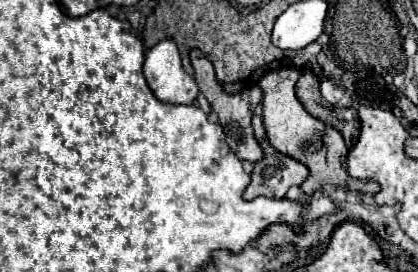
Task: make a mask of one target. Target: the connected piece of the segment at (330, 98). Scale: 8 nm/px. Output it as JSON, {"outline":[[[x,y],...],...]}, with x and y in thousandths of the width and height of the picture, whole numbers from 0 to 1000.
{"outline":[[[768,287],[768,346],[787,382],[806,382],[825,353],[825,331],[816,331],[816,324],[797,316],[787,294]]]}

